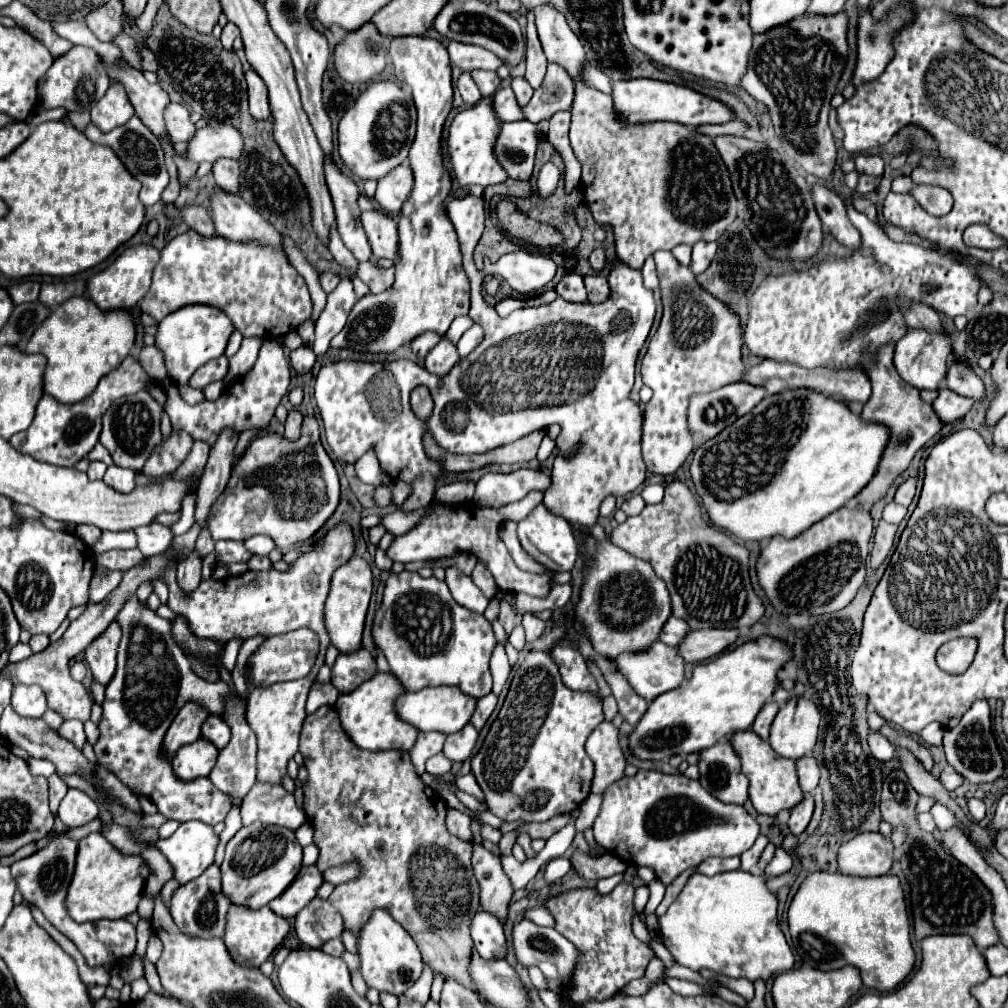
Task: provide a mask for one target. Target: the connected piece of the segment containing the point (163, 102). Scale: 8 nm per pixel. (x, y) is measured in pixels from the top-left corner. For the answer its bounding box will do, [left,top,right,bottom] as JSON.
[107,68,169,136]

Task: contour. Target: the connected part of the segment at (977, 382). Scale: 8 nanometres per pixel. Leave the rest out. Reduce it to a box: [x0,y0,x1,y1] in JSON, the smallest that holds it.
[947,364,985,402]

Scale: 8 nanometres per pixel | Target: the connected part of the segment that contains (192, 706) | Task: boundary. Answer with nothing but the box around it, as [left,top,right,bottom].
[163,702,209,758]

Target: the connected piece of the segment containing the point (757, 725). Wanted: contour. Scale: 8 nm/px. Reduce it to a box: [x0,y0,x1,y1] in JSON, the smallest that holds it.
[751,702,779,740]

